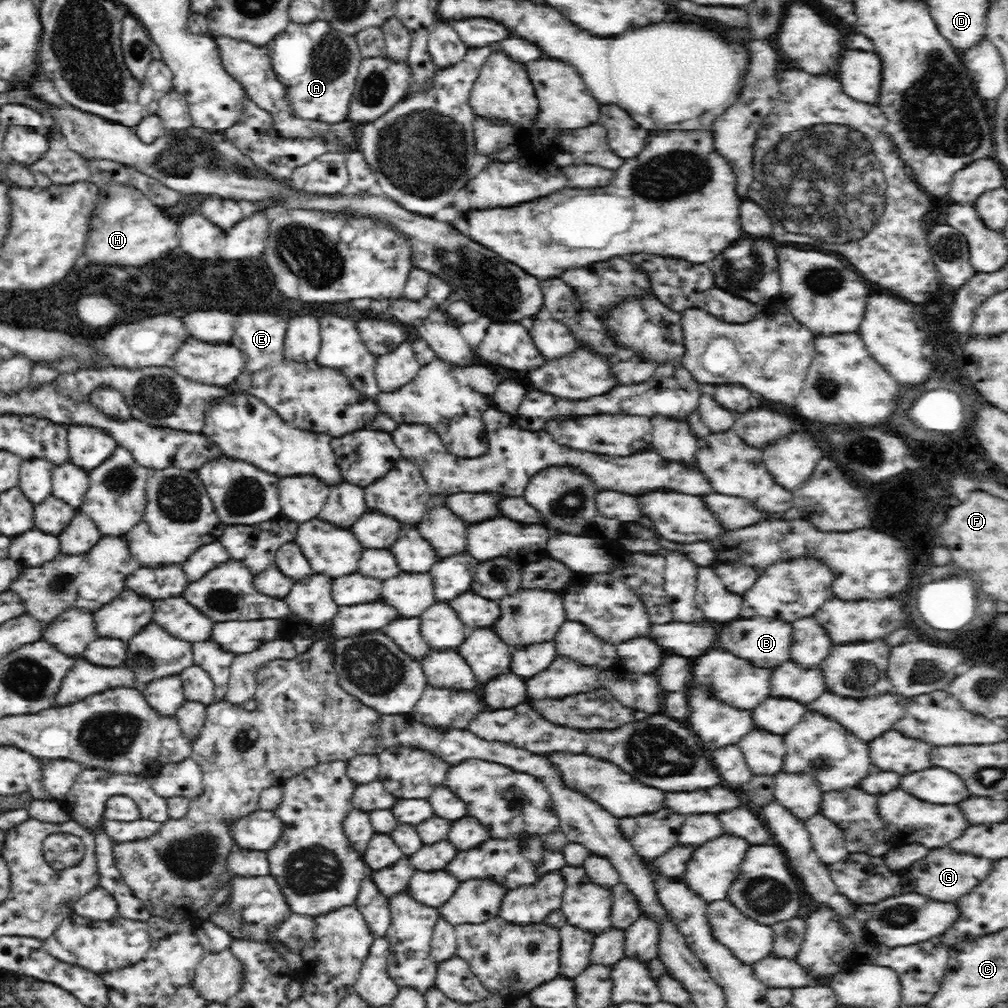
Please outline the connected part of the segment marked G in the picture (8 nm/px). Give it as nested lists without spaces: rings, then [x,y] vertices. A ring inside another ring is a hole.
[[[932,848],[930,853],[925,858],[914,862],[910,867],[902,870],[906,888],[913,892],[923,894],[934,900],[942,900],[944,902],[957,902],[966,894],[970,894],[973,888],[980,884],[990,873],[990,862],[988,858],[980,858],[971,852],[966,854],[956,854],[952,848]]]

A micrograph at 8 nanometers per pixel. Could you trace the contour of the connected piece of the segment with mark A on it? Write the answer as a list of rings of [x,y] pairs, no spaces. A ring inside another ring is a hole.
[[[322,17],[308,24],[290,21],[283,32],[269,42],[269,47],[273,71],[287,86],[287,99],[291,101],[295,114],[324,122],[348,120],[363,59],[355,35],[346,35]]]

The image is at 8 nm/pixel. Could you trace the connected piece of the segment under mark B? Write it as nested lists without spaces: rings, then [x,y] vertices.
[[[754,616],[748,620],[728,621],[728,624],[720,630],[718,644],[720,648],[736,654],[744,660],[753,662],[756,666],[762,668],[774,669],[780,663],[791,660],[791,646],[793,643],[792,623],[785,620],[768,620],[766,616]]]

